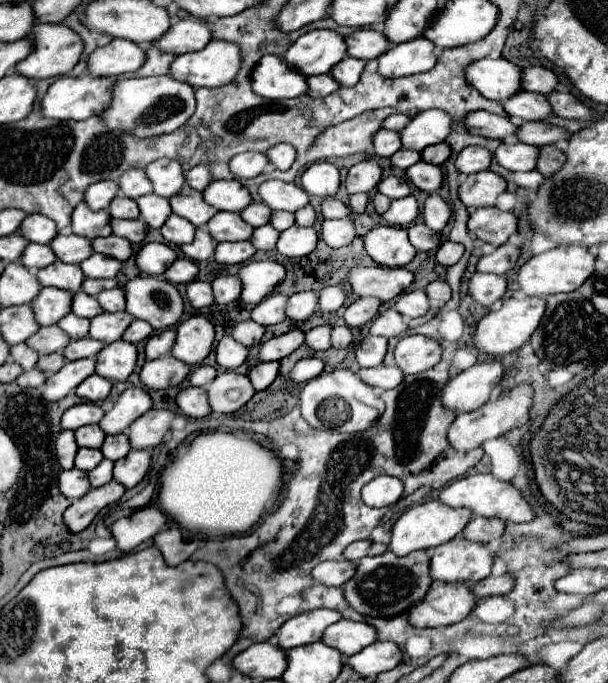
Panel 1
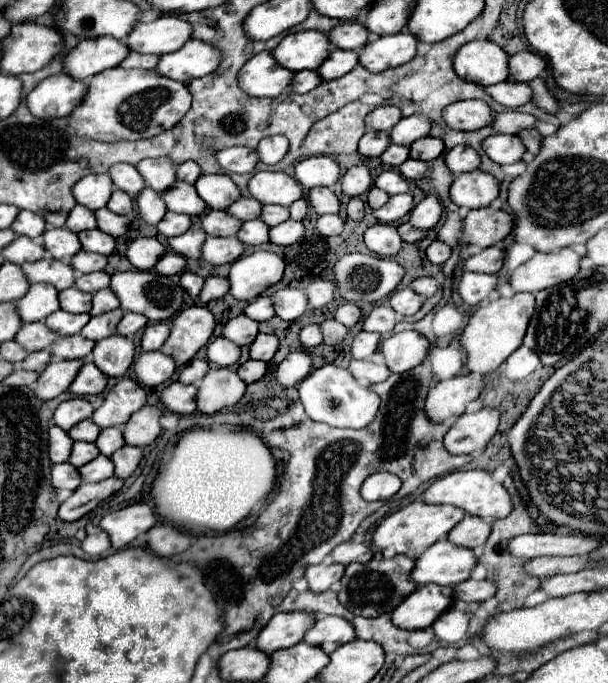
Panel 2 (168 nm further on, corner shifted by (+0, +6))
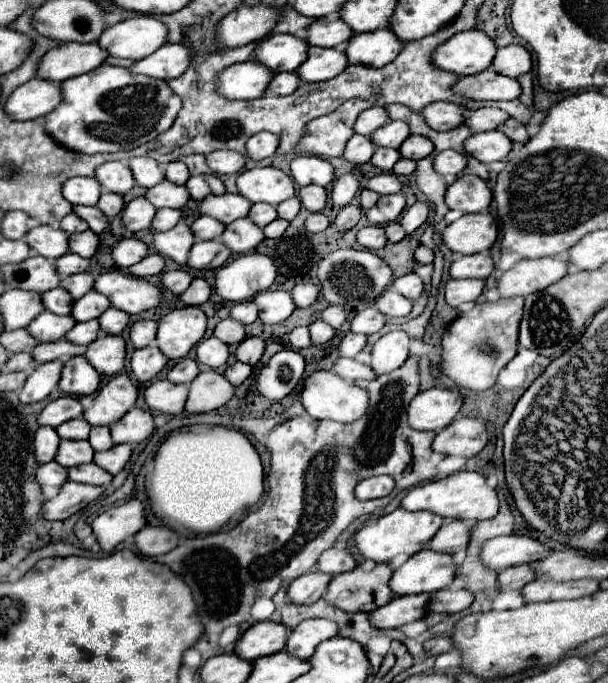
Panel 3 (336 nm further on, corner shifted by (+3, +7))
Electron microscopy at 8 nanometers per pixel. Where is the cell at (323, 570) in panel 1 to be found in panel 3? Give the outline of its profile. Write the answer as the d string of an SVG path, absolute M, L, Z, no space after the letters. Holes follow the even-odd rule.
M314 570L314 572L308 572L300 578L296 578L290 586L288 586L288 600L292 604L314 604L318 602L326 588L328 588L328 582L330 582L332 576L324 576L322 572Z

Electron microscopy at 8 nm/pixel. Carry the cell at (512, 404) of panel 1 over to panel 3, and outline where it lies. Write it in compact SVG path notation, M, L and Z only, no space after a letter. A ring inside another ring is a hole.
M458 418L440 430L432 442L432 450L448 456L472 458L486 446L486 426L478 418Z

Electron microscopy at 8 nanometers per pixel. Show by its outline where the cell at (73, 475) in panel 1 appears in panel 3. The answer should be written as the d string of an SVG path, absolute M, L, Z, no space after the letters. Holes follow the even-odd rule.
M48 462L48 464L38 466L36 480L44 490L58 490L60 484L68 480L68 470L56 462Z

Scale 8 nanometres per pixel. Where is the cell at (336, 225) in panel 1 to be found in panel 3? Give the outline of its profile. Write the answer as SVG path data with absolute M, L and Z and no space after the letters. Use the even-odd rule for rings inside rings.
M314 212L314 214L310 214L306 218L304 226L306 226L308 232L322 232L322 230L326 230L330 226L330 220L322 212Z

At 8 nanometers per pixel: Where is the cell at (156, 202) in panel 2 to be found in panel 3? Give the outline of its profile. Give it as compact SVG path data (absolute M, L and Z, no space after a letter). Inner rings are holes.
M140 196L124 206L122 224L130 232L140 232L144 228L150 228L154 214L156 214L156 208L152 204L148 204L148 200L144 196Z

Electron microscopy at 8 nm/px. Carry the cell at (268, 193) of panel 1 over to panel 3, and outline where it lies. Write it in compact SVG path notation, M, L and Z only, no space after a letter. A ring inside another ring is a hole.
M252 168L244 170L236 180L238 192L250 202L280 204L294 196L294 182L278 168Z

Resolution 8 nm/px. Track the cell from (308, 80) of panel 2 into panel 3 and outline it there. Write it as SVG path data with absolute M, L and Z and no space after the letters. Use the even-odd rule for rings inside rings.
M278 72L268 88L266 88L266 94L274 94L274 96L288 96L292 94L300 84L300 78L296 76L296 72Z

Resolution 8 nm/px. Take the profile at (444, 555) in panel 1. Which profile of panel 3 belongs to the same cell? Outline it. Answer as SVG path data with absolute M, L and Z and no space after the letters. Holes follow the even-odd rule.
M422 550L406 560L390 578L390 590L394 596L408 594L432 594L446 588L454 580L456 566L450 554Z

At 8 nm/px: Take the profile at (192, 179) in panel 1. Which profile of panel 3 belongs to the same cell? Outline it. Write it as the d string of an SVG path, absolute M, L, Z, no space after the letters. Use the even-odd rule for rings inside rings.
M178 160L178 162L170 162L170 164L166 166L164 176L166 176L166 180L170 180L170 182L174 182L174 184L184 184L190 174L188 174L188 166Z

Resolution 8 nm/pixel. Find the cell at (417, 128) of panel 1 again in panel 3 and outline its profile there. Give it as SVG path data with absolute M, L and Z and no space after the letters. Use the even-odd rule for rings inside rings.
M388 122L380 126L372 136L374 146L386 146L386 148L400 148L400 144L410 136L410 128L404 122Z

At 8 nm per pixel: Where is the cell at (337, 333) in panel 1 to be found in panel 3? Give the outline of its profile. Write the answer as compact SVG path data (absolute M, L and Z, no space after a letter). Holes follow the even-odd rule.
M322 320L312 322L308 328L310 328L312 344L326 344L326 342L332 340L332 336L334 336L334 328L328 326L328 324L324 324Z

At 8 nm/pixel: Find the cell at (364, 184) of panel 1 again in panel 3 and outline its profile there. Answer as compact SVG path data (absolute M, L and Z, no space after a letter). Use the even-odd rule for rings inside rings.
M344 174L340 176L336 182L334 182L334 188L332 188L332 204L334 206L348 206L352 202L352 198L356 196L358 192L358 178L354 174Z

